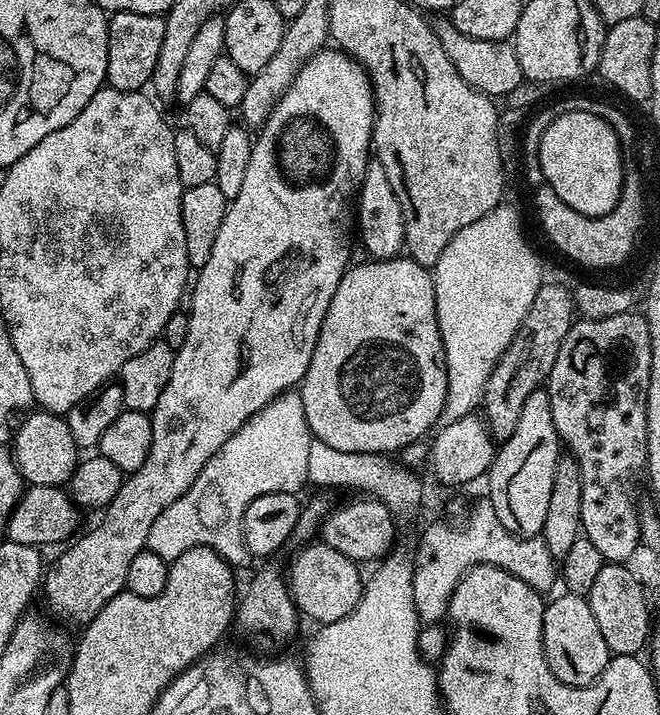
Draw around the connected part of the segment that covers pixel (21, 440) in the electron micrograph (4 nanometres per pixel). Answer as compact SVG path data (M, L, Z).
M43 410L29 411L23 419L15 425L10 441L10 451L16 458L20 475L29 485L67 485L78 463L78 449L74 442L74 434L70 434L67 419L63 415Z

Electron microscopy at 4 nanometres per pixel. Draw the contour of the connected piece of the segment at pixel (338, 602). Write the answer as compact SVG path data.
M308 542L286 568L288 589L292 591L292 601L296 604L301 617L316 620L317 625L338 622L338 618L346 618L364 593L365 577L360 576L361 565L357 561L346 558L346 554L338 554L334 546L323 542Z

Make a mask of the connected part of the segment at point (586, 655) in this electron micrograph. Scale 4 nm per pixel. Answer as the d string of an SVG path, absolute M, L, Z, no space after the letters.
M565 591L564 596L549 599L544 605L542 618L542 646L548 668L563 684L585 688L600 677L606 670L610 653L606 646L606 638L598 627L594 614L590 611L587 599Z

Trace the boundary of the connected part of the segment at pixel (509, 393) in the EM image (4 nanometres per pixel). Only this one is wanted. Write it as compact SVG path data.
M541 283L538 294L534 294L534 302L530 310L526 310L526 318L518 334L514 334L510 346L506 346L502 358L494 366L484 387L482 416L493 441L503 442L510 438L510 434L514 434L514 426L518 426L518 414L522 414L522 405L535 388L541 387L547 381L550 370L554 370L558 350L562 350L562 342L572 329L573 293L569 290L567 292L560 284L548 283Z

